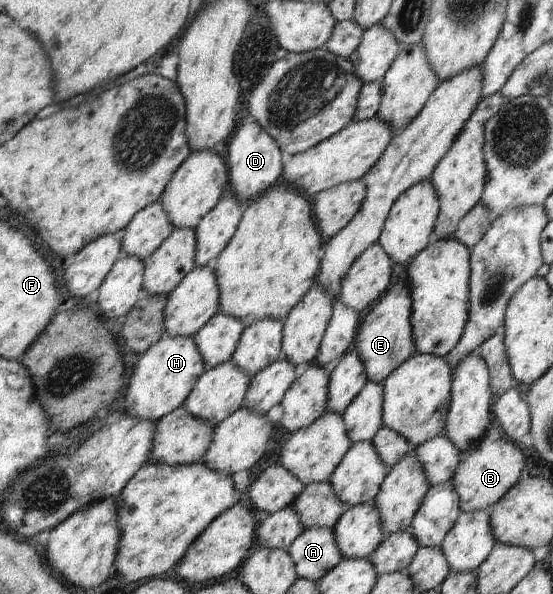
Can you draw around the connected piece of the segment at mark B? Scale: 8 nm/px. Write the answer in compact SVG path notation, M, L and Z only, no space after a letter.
M486 436L472 443L472 449L461 453L460 463L458 463L452 485L458 493L460 508L463 511L485 511L486 507L494 505L517 482L520 482L522 470L526 466L524 455L516 442L497 439L492 441Z

